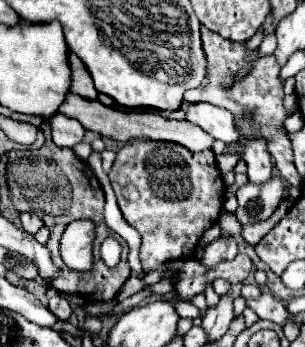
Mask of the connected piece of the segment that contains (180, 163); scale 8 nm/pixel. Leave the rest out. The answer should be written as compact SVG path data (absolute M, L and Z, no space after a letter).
M132 141L118 151L110 183L124 219L142 235L144 273L156 265L192 257L202 233L210 229L224 205L224 181L212 151L192 153L172 141Z

